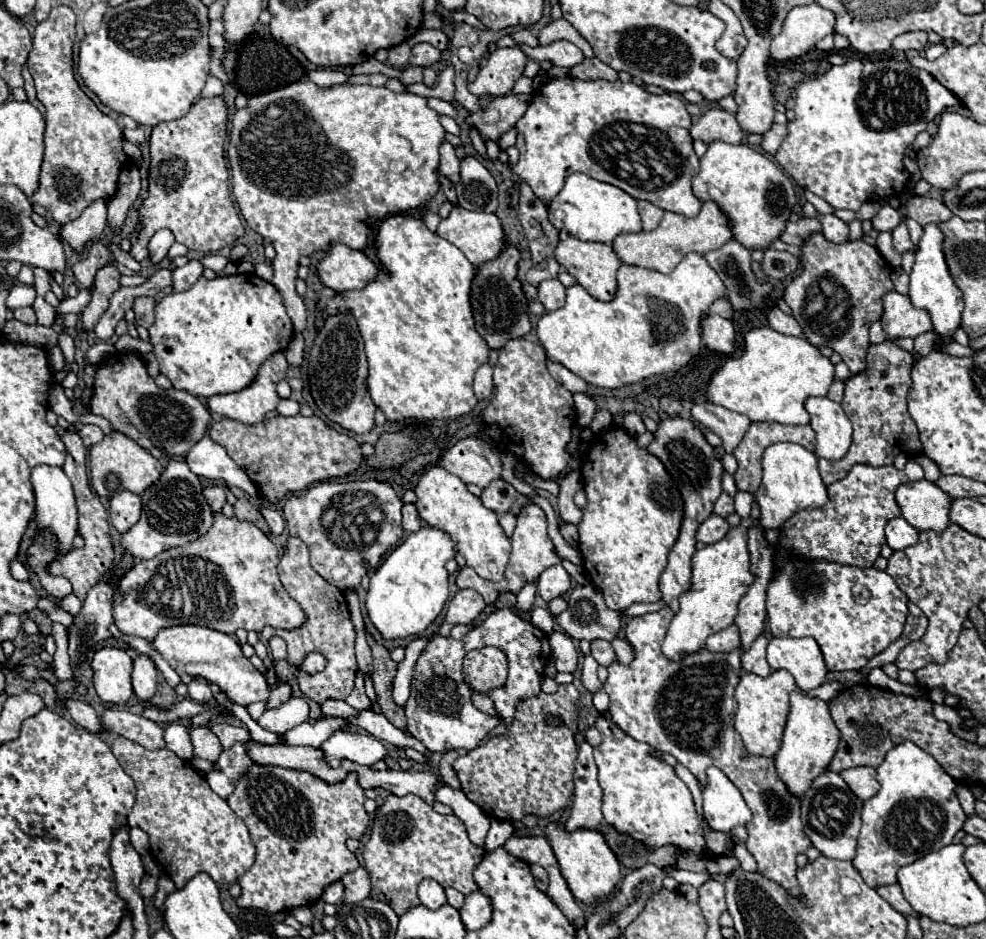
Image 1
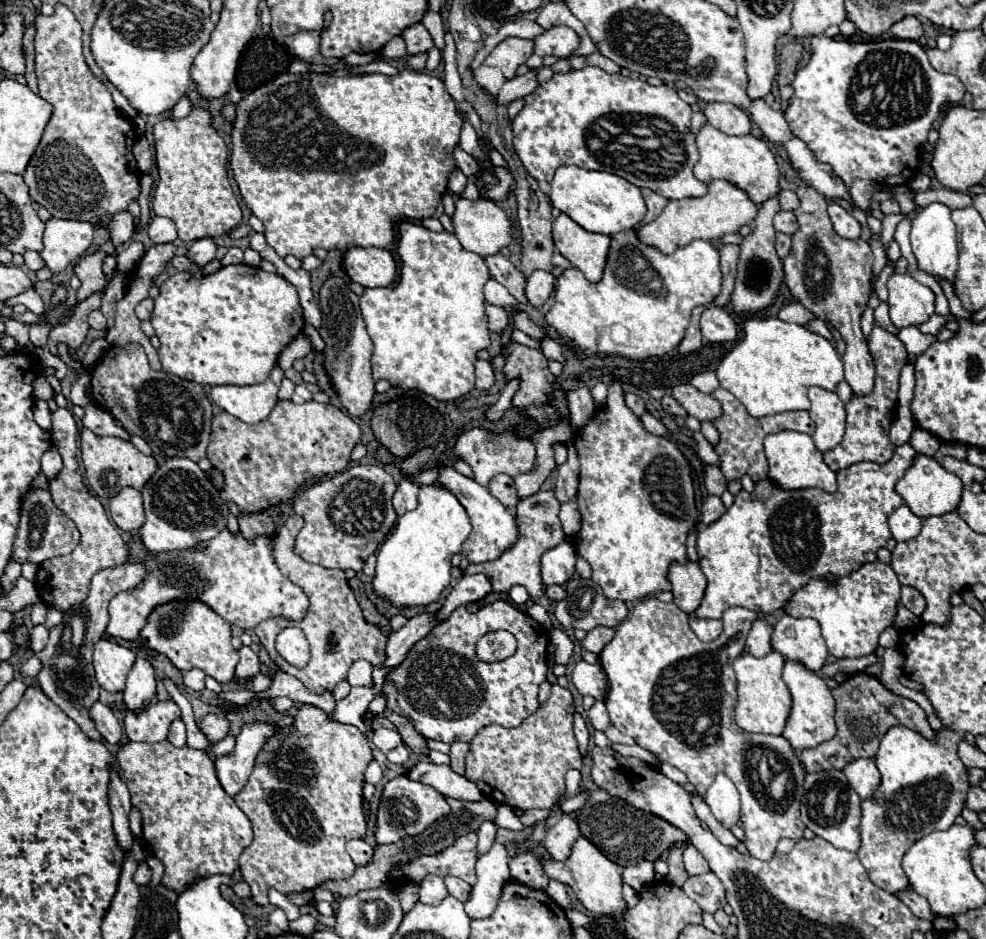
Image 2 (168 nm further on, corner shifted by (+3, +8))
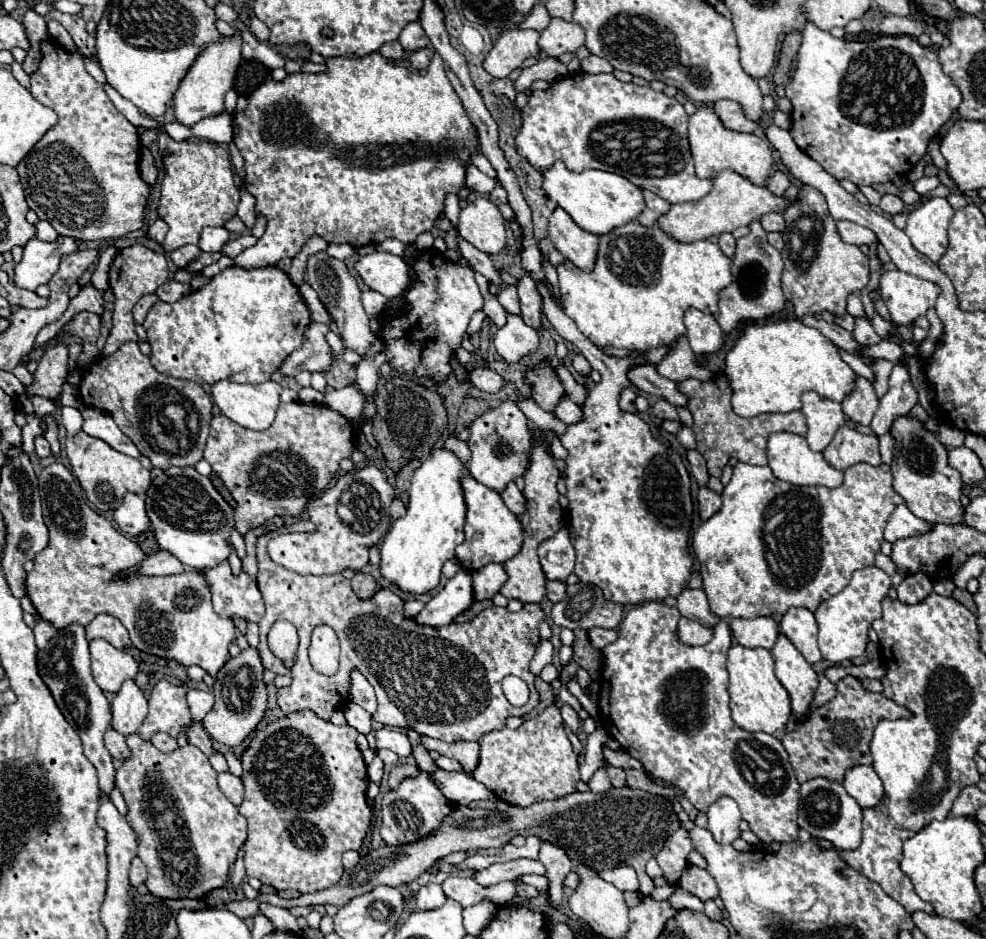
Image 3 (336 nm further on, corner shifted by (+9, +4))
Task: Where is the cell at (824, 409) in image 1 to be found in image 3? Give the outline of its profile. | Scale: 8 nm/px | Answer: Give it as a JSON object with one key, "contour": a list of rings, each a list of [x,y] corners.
{"contour":[[[814,391],[802,395],[802,413],[806,415],[808,433],[806,441],[812,451],[824,451],[832,441],[834,433],[846,425],[842,405],[822,399]]]}

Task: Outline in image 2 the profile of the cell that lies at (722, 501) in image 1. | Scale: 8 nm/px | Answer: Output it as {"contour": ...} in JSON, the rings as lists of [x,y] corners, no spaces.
{"contour":[[[706,465],[704,483],[706,483],[706,491],[708,491],[710,495],[716,495],[716,497],[720,497],[720,495],[728,489],[726,477],[724,477],[724,475],[720,473],[720,469],[714,467],[714,465]]]}

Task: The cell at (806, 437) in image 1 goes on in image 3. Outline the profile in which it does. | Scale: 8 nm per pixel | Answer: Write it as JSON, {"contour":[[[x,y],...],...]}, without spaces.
{"contour":[[[716,375],[712,383],[686,379],[678,383],[678,389],[682,395],[688,397],[688,409],[694,415],[692,429],[696,435],[696,449],[704,455],[708,473],[714,477],[722,475],[722,467],[728,463],[728,457],[736,457],[738,461],[752,463],[752,465],[764,465],[766,441],[772,433],[778,433],[778,431],[790,431],[798,435],[806,433],[806,419],[800,411],[766,413],[766,415],[756,415],[750,419],[736,415],[730,405],[732,389],[730,389],[730,381],[726,381],[726,375]]]}

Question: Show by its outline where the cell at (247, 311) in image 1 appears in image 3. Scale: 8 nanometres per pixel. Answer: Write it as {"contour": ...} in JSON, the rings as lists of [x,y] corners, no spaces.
{"contour":[[[228,267],[210,279],[202,289],[182,297],[176,303],[158,301],[144,321],[148,343],[152,345],[152,365],[170,377],[190,379],[214,385],[222,379],[236,383],[264,383],[282,365],[282,361],[304,343],[304,331],[310,325],[310,309],[306,307],[298,287],[278,267],[242,269]]]}

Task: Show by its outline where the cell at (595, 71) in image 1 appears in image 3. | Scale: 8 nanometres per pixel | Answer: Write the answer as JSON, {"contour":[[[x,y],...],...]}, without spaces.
{"contour":[[[590,55],[590,57],[582,59],[582,71],[586,71],[586,73],[612,73],[614,67],[604,57]]]}

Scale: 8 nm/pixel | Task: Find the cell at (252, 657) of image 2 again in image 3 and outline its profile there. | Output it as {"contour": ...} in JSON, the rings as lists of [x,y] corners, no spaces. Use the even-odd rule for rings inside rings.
{"contour":[[[248,647],[238,657],[228,659],[226,665],[218,671],[216,683],[212,687],[216,703],[212,711],[206,713],[206,717],[202,719],[206,731],[210,733],[214,741],[230,745],[230,747],[240,745],[256,729],[256,725],[260,723],[268,707],[268,689],[262,679],[262,673],[264,673],[264,667],[262,667],[260,653],[256,647]],[[226,695],[230,695],[230,709],[228,709]]]}

